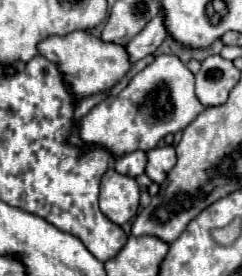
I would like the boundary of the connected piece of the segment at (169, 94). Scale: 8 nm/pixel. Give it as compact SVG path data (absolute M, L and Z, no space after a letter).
M156 55L124 91L102 99L86 117L82 117L78 133L84 143L94 143L112 159L128 155L130 151L150 151L168 133L186 129L200 113L202 103L194 95L194 75L174 55Z

